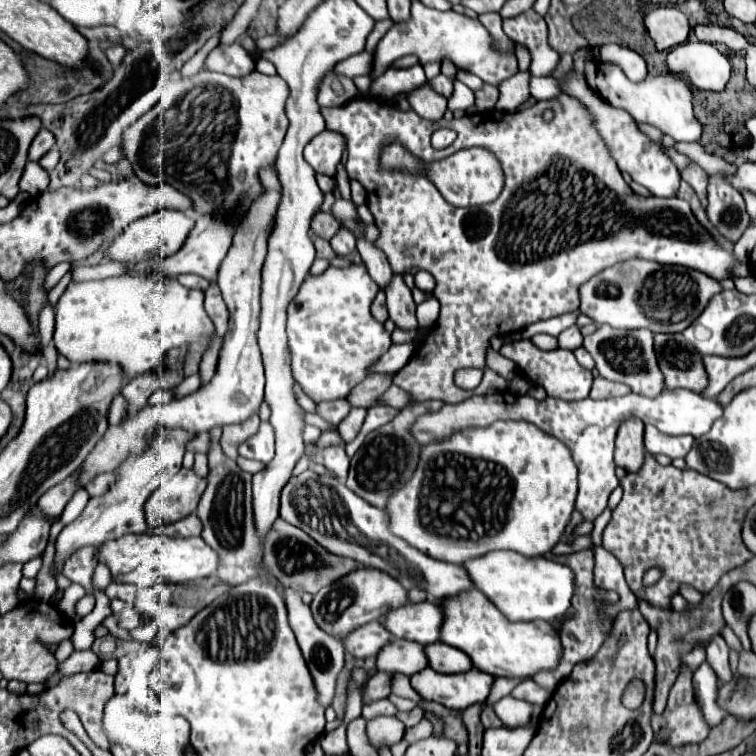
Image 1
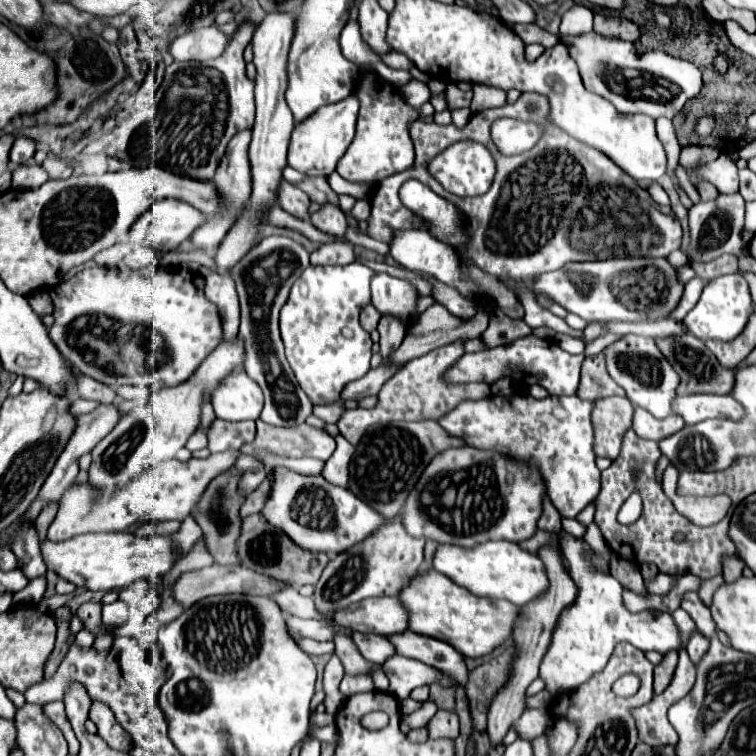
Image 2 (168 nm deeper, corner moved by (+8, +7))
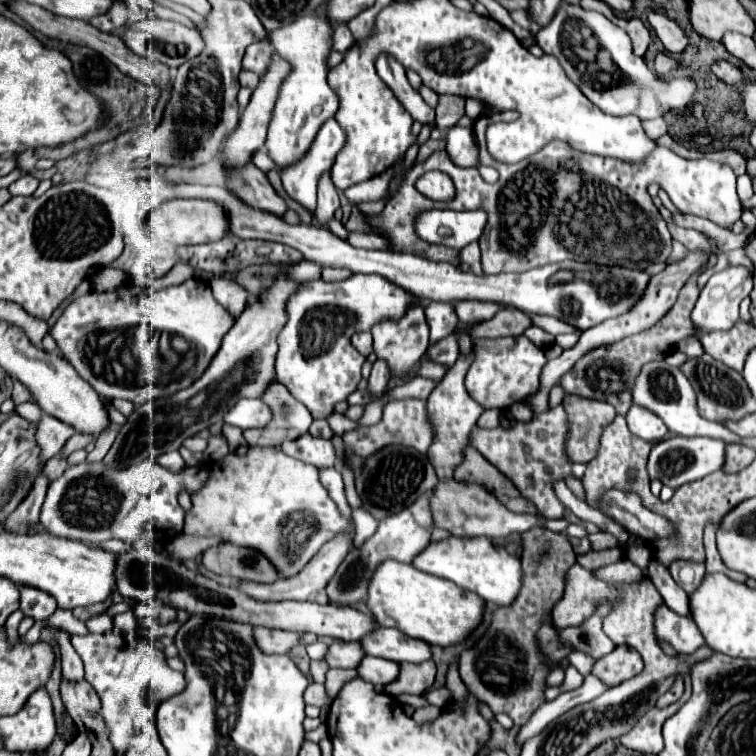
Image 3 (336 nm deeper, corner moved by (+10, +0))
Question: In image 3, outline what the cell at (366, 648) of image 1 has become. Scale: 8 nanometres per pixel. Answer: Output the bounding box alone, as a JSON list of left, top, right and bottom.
[252,627,300,653]

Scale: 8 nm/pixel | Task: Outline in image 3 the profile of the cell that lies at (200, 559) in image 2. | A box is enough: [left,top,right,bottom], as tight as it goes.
[278,433,336,467]

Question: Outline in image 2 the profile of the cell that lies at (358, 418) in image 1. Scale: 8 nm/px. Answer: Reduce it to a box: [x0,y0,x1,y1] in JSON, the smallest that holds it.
[322,434,354,488]

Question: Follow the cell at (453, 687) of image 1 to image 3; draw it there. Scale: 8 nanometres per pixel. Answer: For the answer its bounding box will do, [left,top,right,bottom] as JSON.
[356,657,398,685]

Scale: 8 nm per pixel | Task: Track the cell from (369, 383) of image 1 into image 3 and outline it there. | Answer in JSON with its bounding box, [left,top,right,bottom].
[472,307,532,337]

